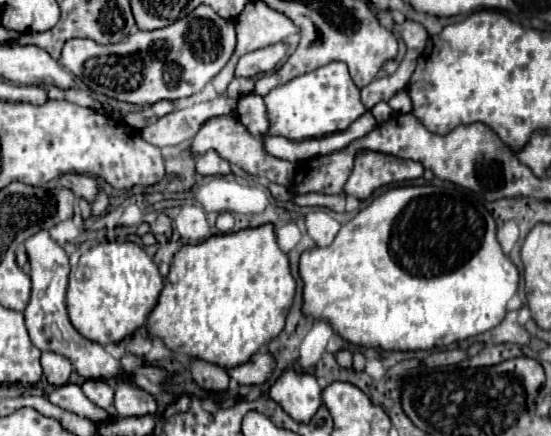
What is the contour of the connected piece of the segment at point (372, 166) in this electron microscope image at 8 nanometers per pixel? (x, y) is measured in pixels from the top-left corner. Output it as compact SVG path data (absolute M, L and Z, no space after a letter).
M360 150L354 160L350 178L344 184L344 194L366 200L380 186L392 182L414 180L424 174L424 166L414 160L402 160L390 154Z

